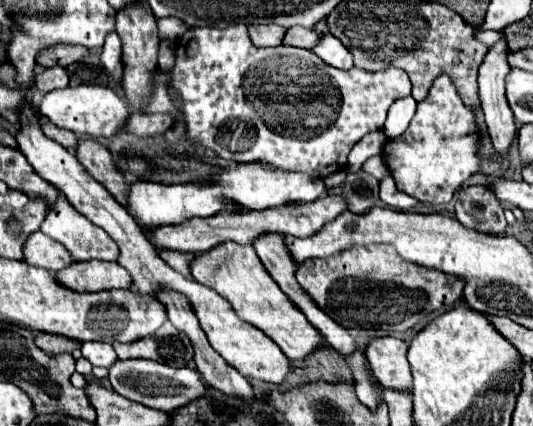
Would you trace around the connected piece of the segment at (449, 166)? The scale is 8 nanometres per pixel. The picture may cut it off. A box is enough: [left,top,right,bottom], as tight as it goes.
[383,76,479,204]

